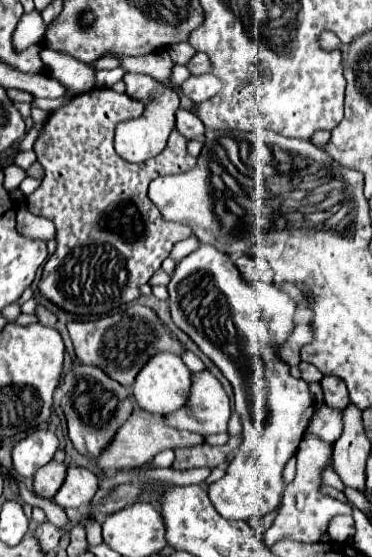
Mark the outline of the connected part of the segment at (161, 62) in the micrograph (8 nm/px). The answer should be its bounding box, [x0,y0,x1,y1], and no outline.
[121,49,173,85]

